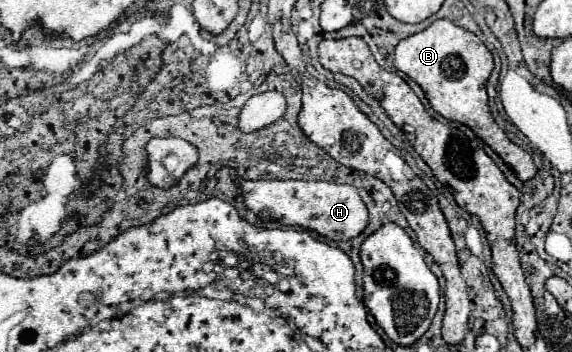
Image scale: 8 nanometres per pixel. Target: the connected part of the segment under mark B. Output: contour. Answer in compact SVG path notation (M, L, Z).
M438 19L424 31L402 39L396 45L394 67L414 79L426 93L432 109L450 121L470 127L486 145L490 145L500 159L516 173L518 179L528 181L536 175L536 165L524 149L514 145L506 133L496 125L488 107L486 81L494 69L494 59L488 47L470 31L454 25L448 19Z

